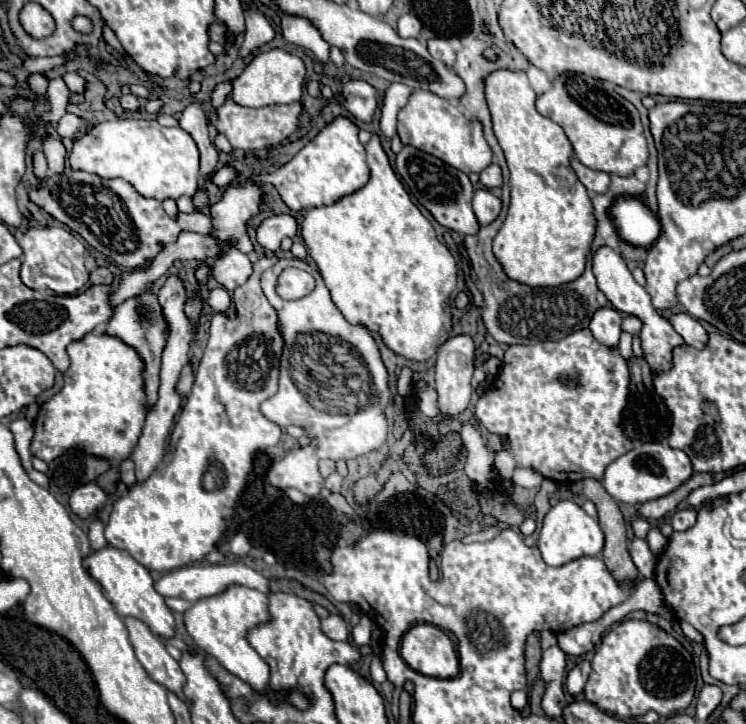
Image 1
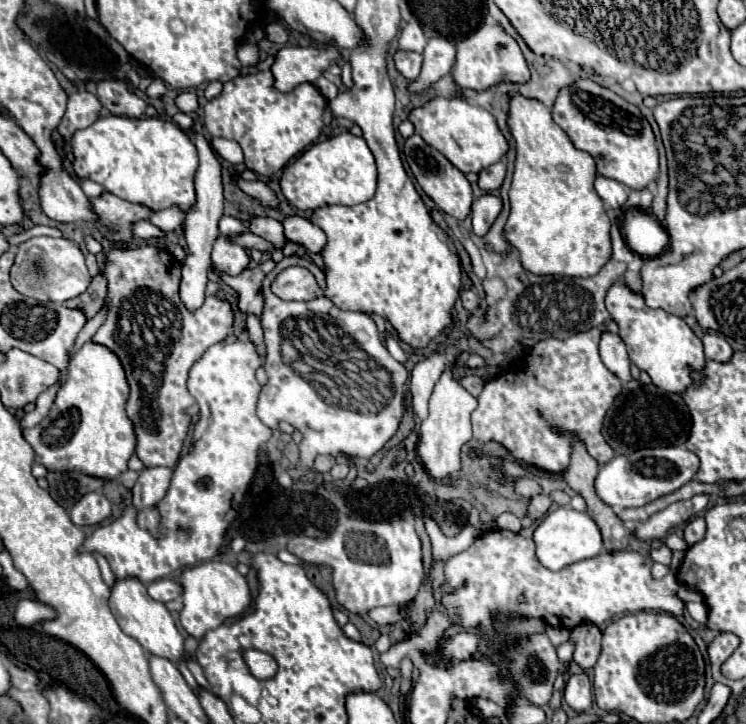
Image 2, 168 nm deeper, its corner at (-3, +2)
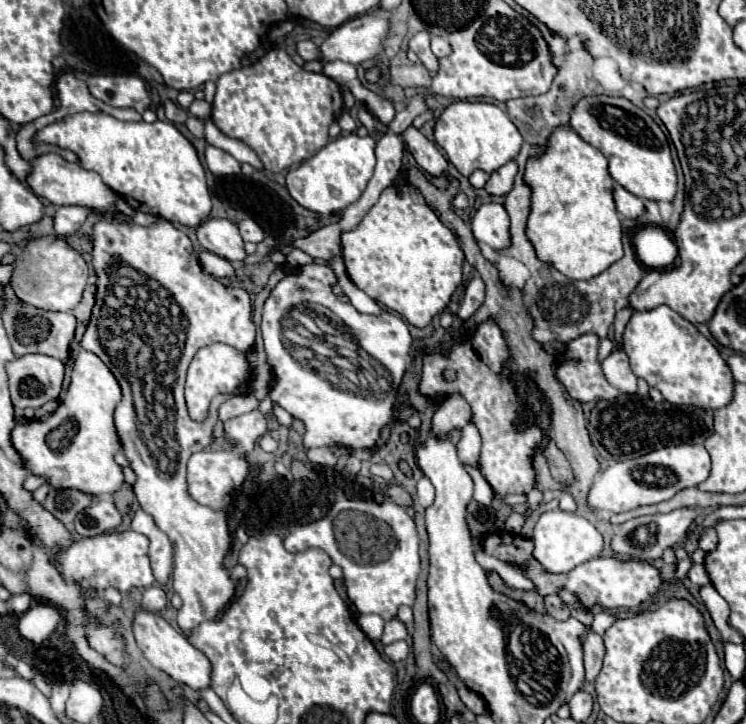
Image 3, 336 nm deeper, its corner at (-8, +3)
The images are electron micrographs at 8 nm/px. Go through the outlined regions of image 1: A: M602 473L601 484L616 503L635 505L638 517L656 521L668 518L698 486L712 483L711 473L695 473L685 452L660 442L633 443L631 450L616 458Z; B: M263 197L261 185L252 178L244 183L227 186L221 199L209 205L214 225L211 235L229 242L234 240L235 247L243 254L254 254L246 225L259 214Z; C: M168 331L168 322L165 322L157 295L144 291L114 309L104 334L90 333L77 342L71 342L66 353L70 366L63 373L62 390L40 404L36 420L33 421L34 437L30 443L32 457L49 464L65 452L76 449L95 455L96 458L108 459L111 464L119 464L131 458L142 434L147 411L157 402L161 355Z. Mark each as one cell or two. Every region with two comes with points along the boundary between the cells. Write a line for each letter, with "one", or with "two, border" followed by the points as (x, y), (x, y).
A: two, border (695, 473), (662, 497), (649, 499), (637, 506)
B: one
C: two, border (105, 333), (127, 343), (141, 359), (146, 411)

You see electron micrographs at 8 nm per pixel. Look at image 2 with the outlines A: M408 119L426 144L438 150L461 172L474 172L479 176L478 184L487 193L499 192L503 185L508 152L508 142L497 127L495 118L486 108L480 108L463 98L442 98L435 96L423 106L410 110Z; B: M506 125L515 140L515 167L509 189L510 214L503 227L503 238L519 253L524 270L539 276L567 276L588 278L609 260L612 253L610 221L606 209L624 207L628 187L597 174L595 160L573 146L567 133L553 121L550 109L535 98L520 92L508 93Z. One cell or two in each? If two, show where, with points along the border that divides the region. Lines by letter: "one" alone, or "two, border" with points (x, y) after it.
A: two, border (504, 160), (491, 163), (477, 174)
B: two, border (597, 174), (593, 180), (594, 190), (607, 207)

